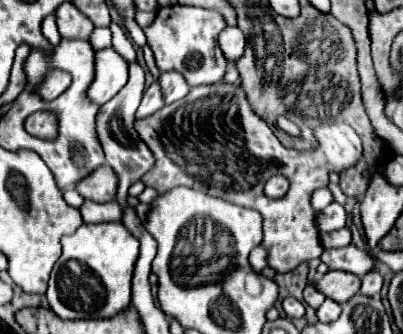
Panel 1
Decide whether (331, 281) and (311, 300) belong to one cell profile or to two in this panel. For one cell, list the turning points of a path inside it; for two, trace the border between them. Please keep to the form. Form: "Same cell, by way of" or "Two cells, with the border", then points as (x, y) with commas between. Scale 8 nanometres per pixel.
Two cells, with the border (313, 284), (317, 289), (319, 289), (321, 293), (324, 293), (324, 296), (326, 296), (326, 298)

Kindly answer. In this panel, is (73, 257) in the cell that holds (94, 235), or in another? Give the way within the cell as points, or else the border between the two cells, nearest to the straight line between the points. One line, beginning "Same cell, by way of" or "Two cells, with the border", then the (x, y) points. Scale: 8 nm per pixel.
Same cell, by way of (83, 247)

